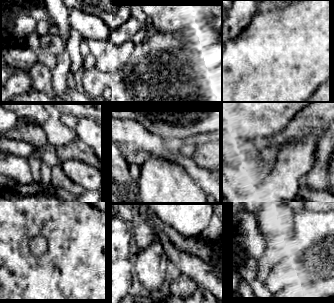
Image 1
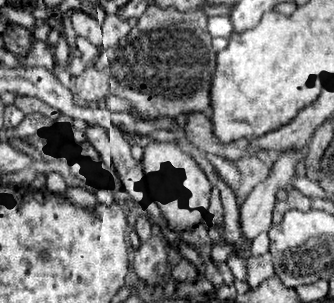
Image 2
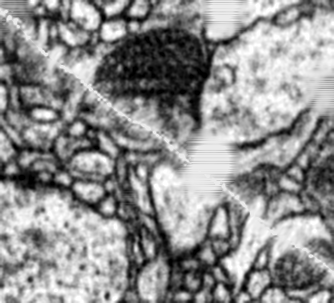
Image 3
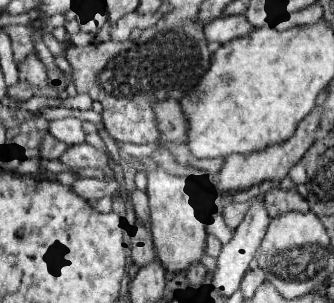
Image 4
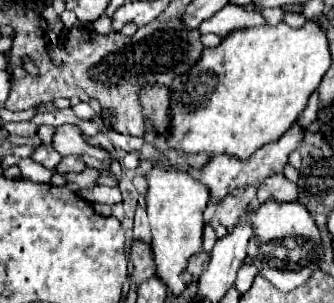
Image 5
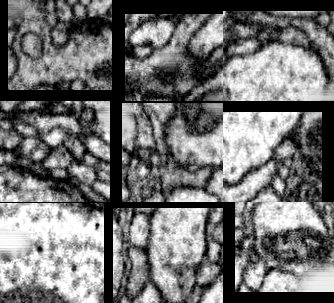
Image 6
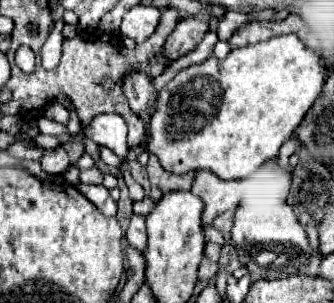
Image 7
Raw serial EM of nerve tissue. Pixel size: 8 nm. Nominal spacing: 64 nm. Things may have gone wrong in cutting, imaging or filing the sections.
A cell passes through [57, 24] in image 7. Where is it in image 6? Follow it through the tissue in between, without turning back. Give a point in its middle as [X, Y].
[60, 36]

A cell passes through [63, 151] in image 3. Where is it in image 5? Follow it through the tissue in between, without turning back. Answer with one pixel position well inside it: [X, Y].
[45, 154]

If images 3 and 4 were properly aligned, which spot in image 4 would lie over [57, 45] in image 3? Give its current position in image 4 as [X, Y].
[62, 46]

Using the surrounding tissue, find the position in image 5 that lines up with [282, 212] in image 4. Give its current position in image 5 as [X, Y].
[279, 205]

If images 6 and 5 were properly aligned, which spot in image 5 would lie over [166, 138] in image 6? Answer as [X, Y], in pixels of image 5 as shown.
[153, 129]

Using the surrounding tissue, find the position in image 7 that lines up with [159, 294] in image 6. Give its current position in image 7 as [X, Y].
[158, 289]

